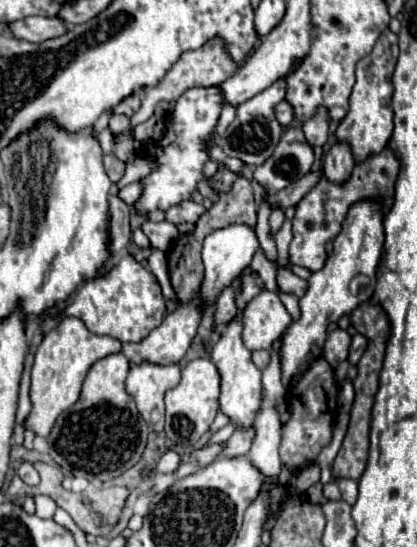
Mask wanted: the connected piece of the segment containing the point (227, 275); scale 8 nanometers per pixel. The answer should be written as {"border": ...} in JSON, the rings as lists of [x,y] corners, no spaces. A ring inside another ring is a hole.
{"border":[[[228,225],[224,229],[218,229],[210,233],[204,239],[204,249],[202,249],[202,259],[204,259],[204,281],[200,287],[200,297],[206,299],[206,305],[214,303],[214,297],[228,285],[236,275],[240,275],[246,267],[250,267],[250,261],[254,253],[260,249],[258,237],[250,225]]]}

